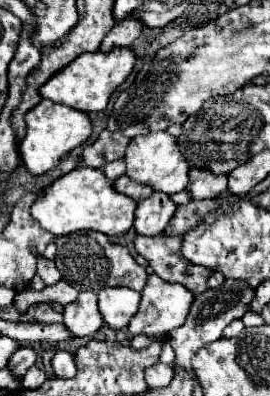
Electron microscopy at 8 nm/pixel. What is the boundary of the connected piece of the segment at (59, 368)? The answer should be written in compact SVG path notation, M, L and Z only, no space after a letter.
M57 351L55 357L53 357L53 371L57 377L63 377L63 379L69 379L69 377L75 377L77 373L77 367L75 367L75 359L73 359L73 353L71 351Z

